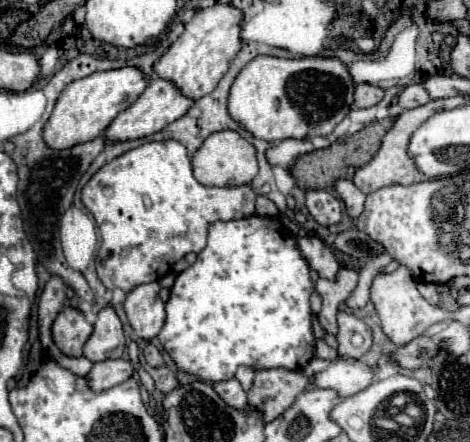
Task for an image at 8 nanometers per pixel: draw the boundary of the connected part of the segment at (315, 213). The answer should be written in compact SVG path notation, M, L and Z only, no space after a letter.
M309 190L305 204L313 220L319 222L321 226L331 226L341 220L341 214L343 214L341 202L325 190Z

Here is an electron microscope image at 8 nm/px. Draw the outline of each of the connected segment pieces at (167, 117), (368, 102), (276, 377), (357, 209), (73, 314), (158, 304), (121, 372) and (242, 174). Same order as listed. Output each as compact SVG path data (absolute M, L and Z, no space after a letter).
M151 78L147 88L143 90L143 94L135 100L135 104L117 114L117 118L111 122L111 126L103 132L103 138L107 144L115 144L115 142L127 142L127 140L139 140L139 138L151 136L151 134L163 130L167 124L181 118L191 106L193 106L193 100L185 98L171 82L165 82L161 78Z
M359 84L355 88L355 106L357 108L371 108L383 100L385 92L371 84Z
M259 370L247 392L247 410L257 410L261 412L263 422L271 422L295 402L297 394L301 394L309 382L311 378L301 376L297 370Z
M337 180L335 182L335 190L337 190L337 194L341 196L341 200L345 204L345 212L351 218L357 218L363 212L365 194L351 180Z
M63 308L57 320L53 322L53 340L59 346L59 350L67 356L83 356L83 346L91 332L93 326L75 308Z
M149 282L133 288L125 300L125 314L133 332L143 340L153 340L165 324L165 308L159 298L159 284Z
M119 358L119 360L105 360L105 362L93 364L91 372L85 378L91 390L103 392L103 390L109 390L111 386L123 384L131 374L133 374L131 362Z
M223 130L205 138L203 146L193 154L191 166L195 180L203 182L203 186L245 186L251 184L257 174L257 156L255 148L237 132Z

